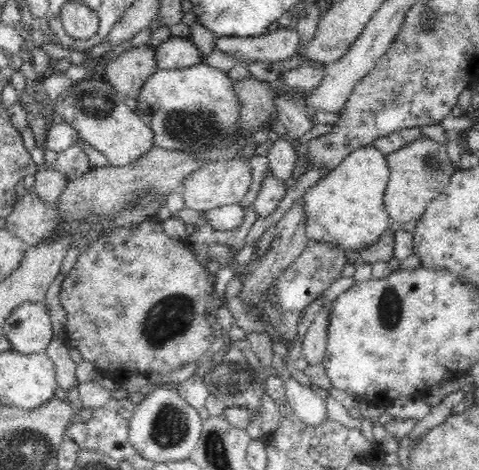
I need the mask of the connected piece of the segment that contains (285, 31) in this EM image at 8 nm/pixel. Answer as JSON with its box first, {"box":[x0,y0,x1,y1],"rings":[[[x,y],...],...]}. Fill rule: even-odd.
{"box":[214,26,299,62],"rings":[[[275,26],[255,37],[217,36],[214,49],[224,51],[237,62],[283,61],[298,51],[299,34],[295,28]]]}

